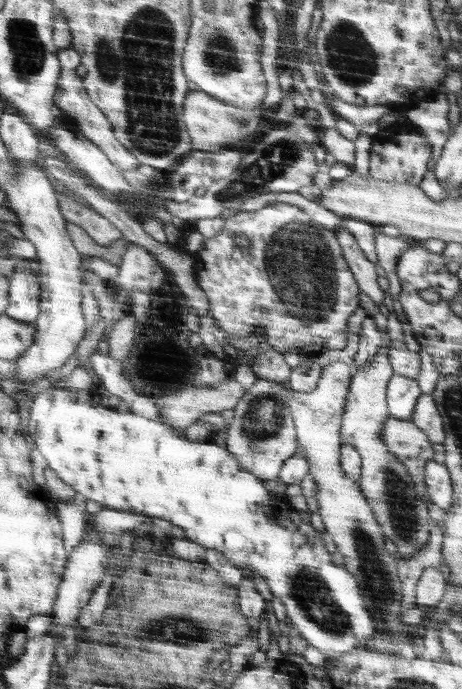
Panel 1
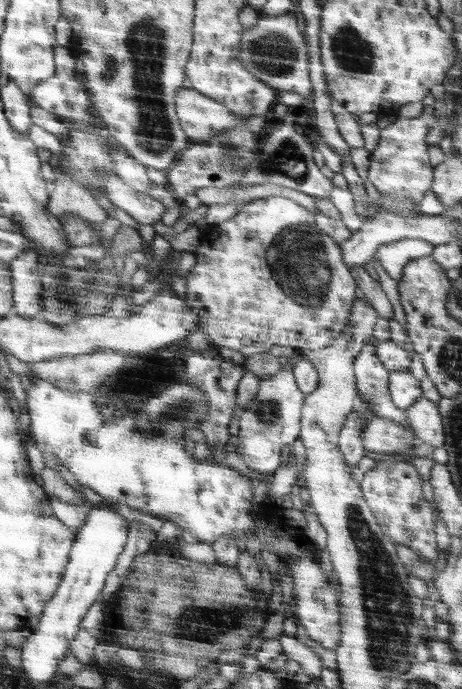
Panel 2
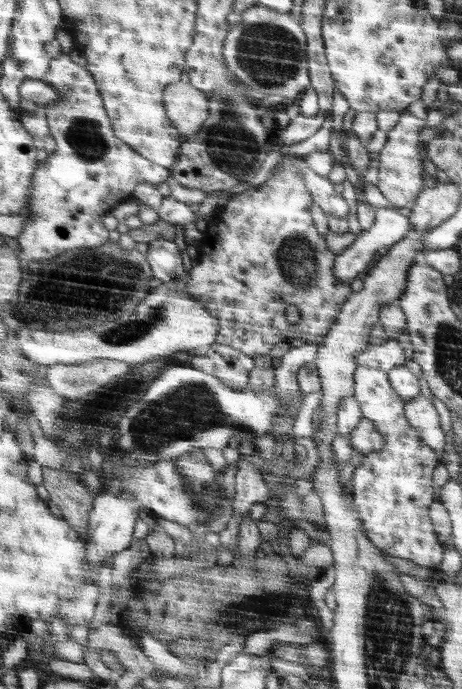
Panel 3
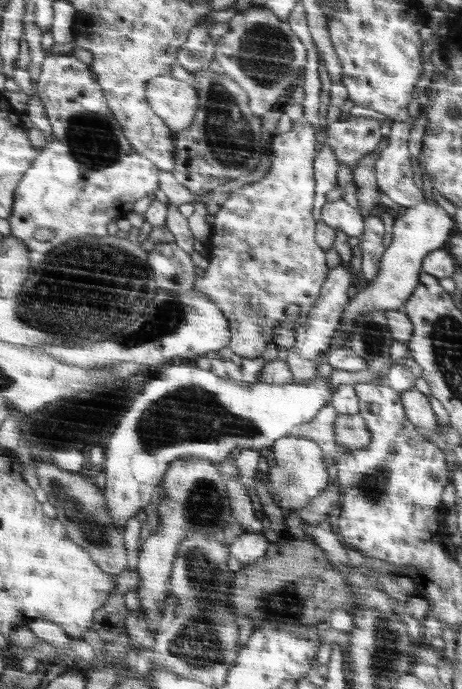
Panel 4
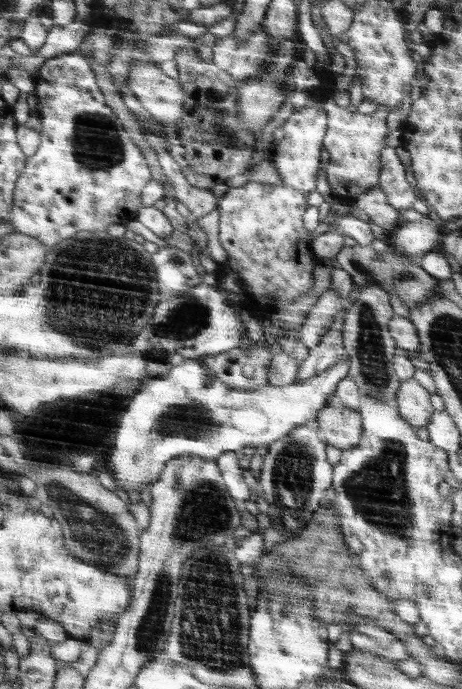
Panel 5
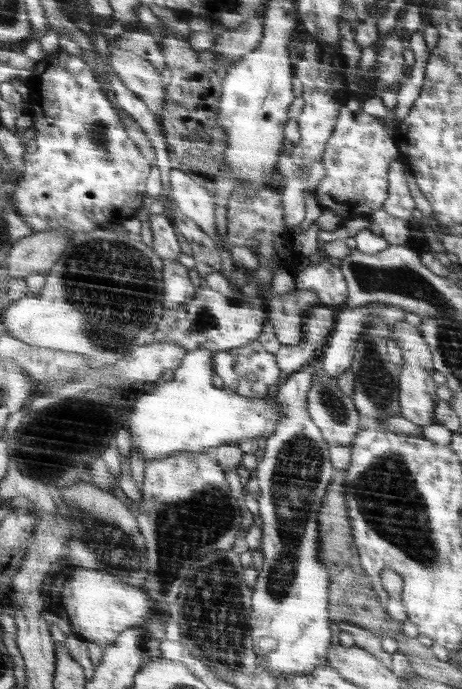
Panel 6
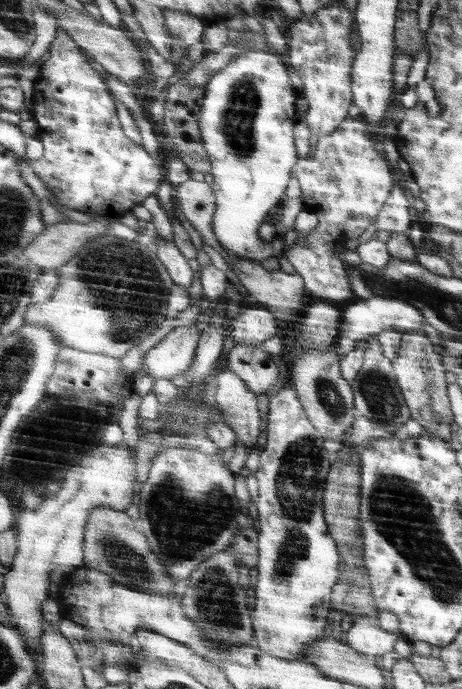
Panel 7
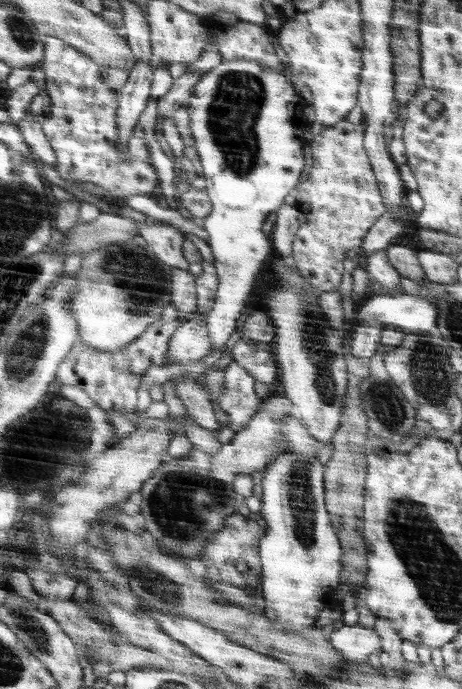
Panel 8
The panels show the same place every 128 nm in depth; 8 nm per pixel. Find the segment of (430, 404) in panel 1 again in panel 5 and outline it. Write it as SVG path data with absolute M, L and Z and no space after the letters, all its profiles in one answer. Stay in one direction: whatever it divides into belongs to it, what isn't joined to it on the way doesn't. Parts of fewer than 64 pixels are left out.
M410 378L401 381L397 390L396 406L399 406L400 415L414 428L422 428L430 424L434 408L430 406L428 390Z

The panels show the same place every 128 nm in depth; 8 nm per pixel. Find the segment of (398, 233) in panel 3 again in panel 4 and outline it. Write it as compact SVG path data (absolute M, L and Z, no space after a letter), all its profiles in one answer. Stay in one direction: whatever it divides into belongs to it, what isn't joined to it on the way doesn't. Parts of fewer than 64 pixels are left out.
M341 262L341 265L330 271L319 301L312 308L308 321L300 329L295 330L295 344L292 347L286 348L286 350L289 352L293 351L296 355L302 356L302 358L308 358L310 361L314 361L316 356L324 353L324 351L328 351L332 344L334 333L340 324L344 308L350 301L348 288L353 283L354 275L355 273L348 262Z

